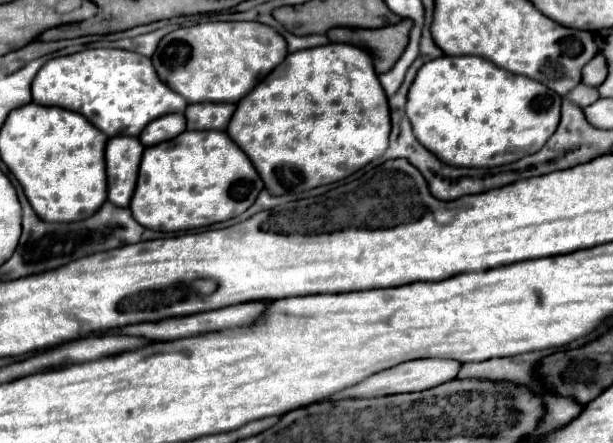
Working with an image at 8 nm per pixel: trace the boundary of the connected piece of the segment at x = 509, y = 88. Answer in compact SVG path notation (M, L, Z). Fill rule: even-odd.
M442 55L422 65L406 103L418 141L444 163L498 167L514 163L550 139L560 119L560 95L534 79L514 75L484 57Z

